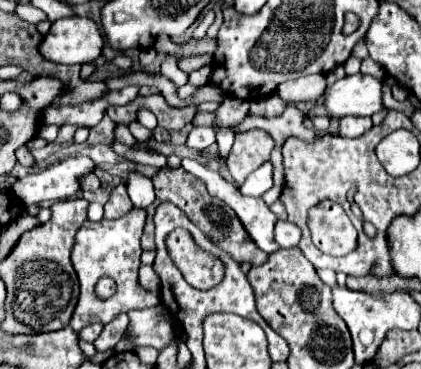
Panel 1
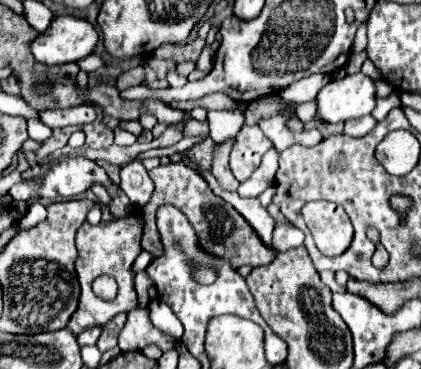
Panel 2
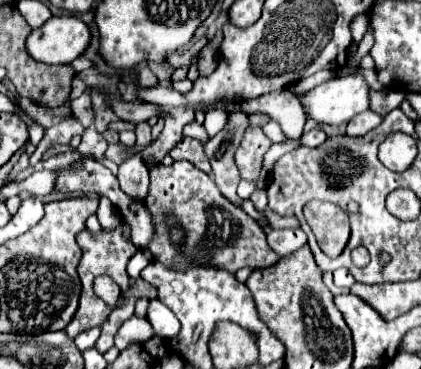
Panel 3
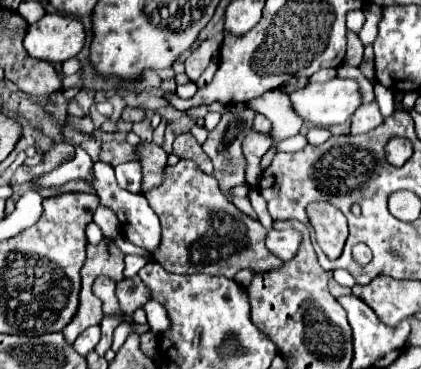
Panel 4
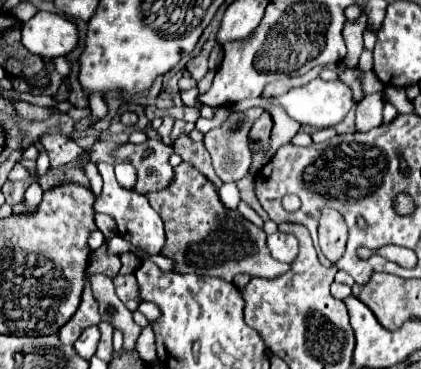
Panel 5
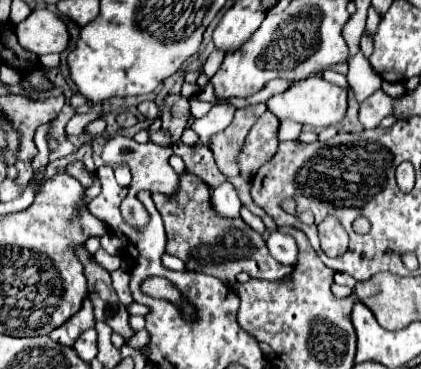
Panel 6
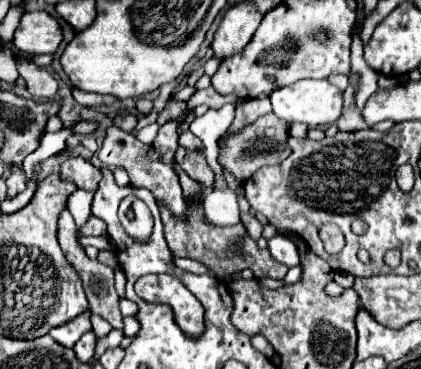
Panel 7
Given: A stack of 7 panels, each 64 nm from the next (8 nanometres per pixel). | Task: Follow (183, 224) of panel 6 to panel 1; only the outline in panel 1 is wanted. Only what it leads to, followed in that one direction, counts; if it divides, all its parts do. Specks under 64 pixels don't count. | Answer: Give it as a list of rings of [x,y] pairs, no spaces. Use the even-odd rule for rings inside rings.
[[[182,166],[178,168],[160,168],[154,176],[152,176],[154,188],[156,188],[156,200],[146,208],[146,226],[144,226],[144,236],[142,236],[142,250],[156,250],[155,234],[154,234],[154,215],[156,206],[162,202],[172,202],[178,208],[182,208],[186,212],[186,216],[190,218],[190,222],[194,222],[218,248],[222,248],[224,252],[228,252],[236,262],[250,262],[252,266],[260,266],[268,260],[268,254],[264,250],[260,250],[254,240],[248,236],[246,228],[242,226],[242,222],[238,220],[238,216],[234,214],[232,208],[224,206],[218,198],[210,196],[208,190],[204,188],[204,182],[198,180],[196,176],[184,172]]]

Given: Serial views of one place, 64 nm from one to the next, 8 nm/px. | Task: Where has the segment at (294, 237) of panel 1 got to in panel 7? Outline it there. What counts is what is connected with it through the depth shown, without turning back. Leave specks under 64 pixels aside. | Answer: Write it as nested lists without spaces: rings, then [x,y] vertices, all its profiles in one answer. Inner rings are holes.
[[[276,234],[274,238],[268,240],[268,250],[272,254],[274,260],[286,264],[288,268],[290,266],[298,266],[300,264],[300,258],[298,258],[298,250],[296,250],[296,244],[290,242],[288,238],[284,238],[282,234]]]

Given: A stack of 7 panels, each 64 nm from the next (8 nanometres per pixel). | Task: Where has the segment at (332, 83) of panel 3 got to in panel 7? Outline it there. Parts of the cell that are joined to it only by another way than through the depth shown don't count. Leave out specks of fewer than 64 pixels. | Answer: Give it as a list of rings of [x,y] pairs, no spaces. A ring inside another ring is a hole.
[[[312,78],[298,80],[292,86],[284,86],[284,88],[274,90],[270,94],[270,100],[272,100],[274,114],[280,120],[290,122],[290,124],[302,122],[302,124],[308,124],[310,128],[332,124],[342,114],[342,92],[336,86],[332,86],[328,80],[312,80]]]

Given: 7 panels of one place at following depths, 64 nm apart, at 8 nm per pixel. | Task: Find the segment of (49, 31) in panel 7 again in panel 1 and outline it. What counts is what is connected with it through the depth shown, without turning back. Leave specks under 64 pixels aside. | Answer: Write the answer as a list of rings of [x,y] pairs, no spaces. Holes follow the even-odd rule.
[[[66,16],[52,24],[38,46],[44,60],[54,64],[86,64],[100,56],[102,36],[94,20]]]

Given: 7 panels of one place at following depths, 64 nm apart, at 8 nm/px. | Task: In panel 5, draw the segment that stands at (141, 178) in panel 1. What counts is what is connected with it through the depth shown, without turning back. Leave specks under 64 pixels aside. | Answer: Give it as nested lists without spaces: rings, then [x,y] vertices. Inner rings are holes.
[[[116,162],[114,168],[116,168],[116,180],[124,188],[132,190],[132,184],[136,184],[136,170],[132,168],[132,164],[128,164],[128,162]]]

